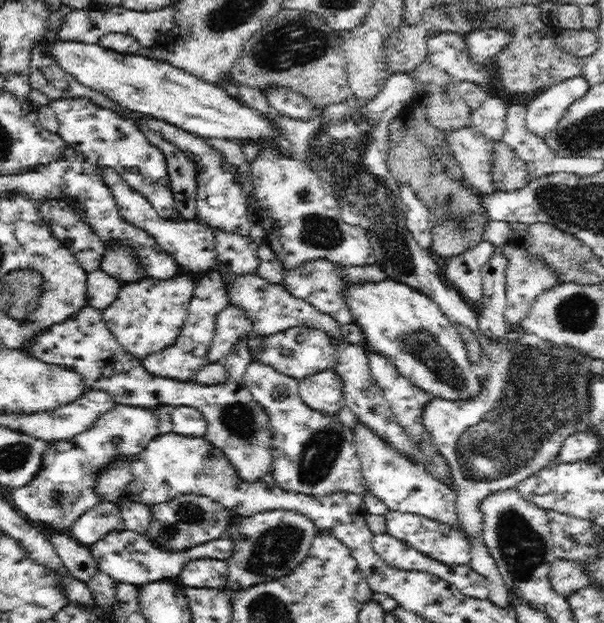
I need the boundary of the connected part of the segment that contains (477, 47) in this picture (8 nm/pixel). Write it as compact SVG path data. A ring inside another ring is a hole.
M484 28L470 31L469 35L464 35L469 38L470 56L475 62L490 63L492 58L506 48L506 44L512 39L512 33L509 30L500 30L499 28Z

